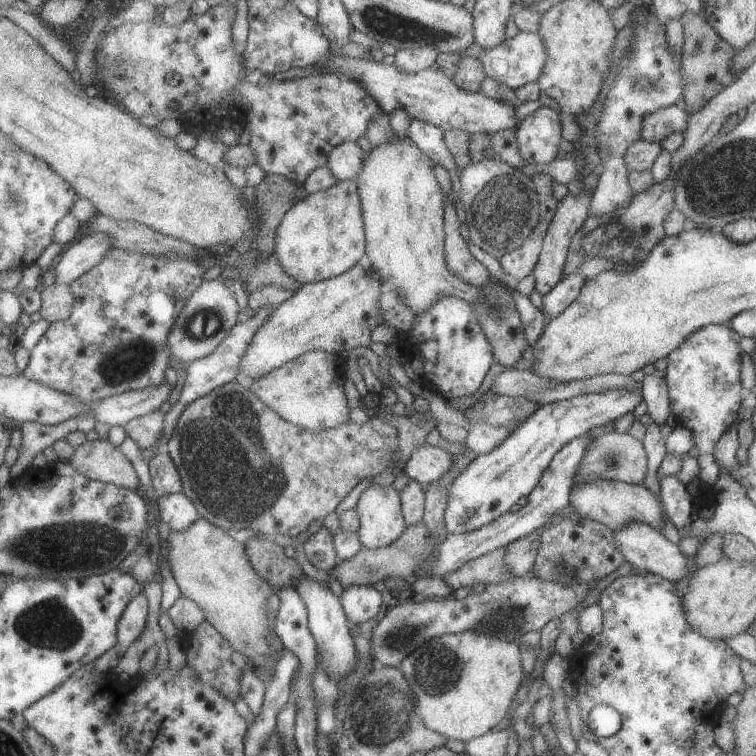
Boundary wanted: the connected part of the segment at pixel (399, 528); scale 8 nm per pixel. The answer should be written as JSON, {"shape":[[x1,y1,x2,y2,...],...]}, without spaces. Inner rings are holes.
{"shape":[[392,486,366,488,355,507,359,517,359,540,368,549,378,549,395,542,406,530,401,497]]}

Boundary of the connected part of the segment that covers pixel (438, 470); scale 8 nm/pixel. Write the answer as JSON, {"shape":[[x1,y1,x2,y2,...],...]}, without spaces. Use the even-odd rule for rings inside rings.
{"shape":[[425,443,418,446,403,470,410,479,426,486,442,479,452,466,453,456,450,453]]}

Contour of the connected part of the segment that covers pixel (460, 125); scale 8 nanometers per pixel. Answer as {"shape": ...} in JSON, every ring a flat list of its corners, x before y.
{"shape":[[342,56,331,57,324,64,323,71,344,71,349,77,358,79,379,102,386,114,402,109,411,119,417,119,450,131,457,129,473,133,492,134,505,130,517,129,519,120,516,118,517,108,508,101,500,101,478,93,467,92,456,87,451,78,446,77,436,66,423,69,414,75,401,72,394,64,386,65,374,60,361,60]]}

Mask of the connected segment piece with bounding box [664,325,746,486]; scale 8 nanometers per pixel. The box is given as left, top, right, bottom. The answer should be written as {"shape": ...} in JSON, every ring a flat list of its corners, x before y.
{"shape":[[709,325,690,334,690,337,686,338,686,341,668,356,670,363,664,373,664,378,666,378,669,387,671,410,677,422,693,433,694,453,701,464,699,478,706,486,714,486,721,474,718,466,714,464,713,447,720,440,721,435,726,433,731,426,737,425,738,410,741,409,741,402,746,394,742,387,742,378,740,378,741,357,744,353,740,347,741,338,728,325]]}

